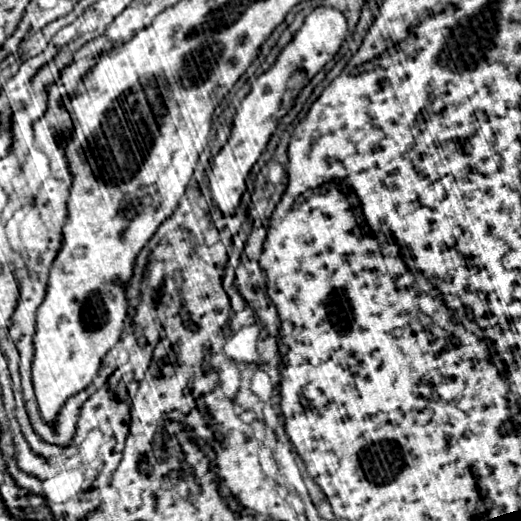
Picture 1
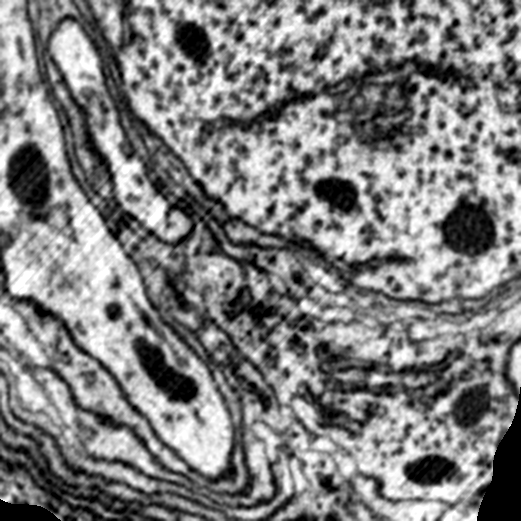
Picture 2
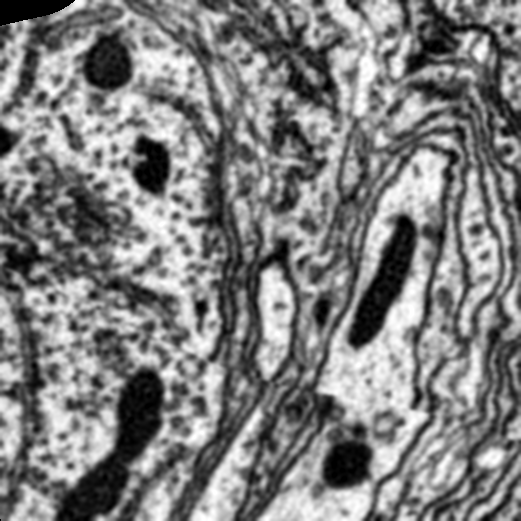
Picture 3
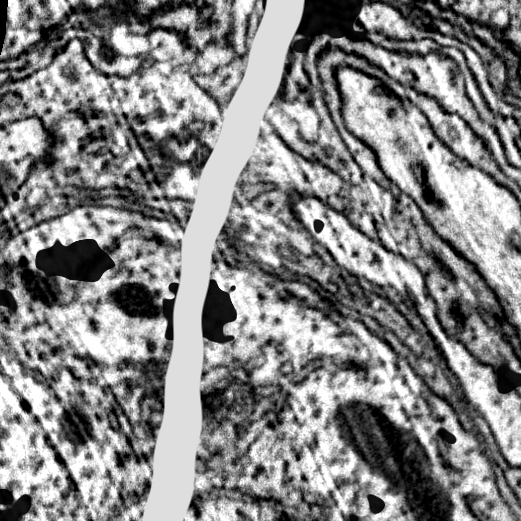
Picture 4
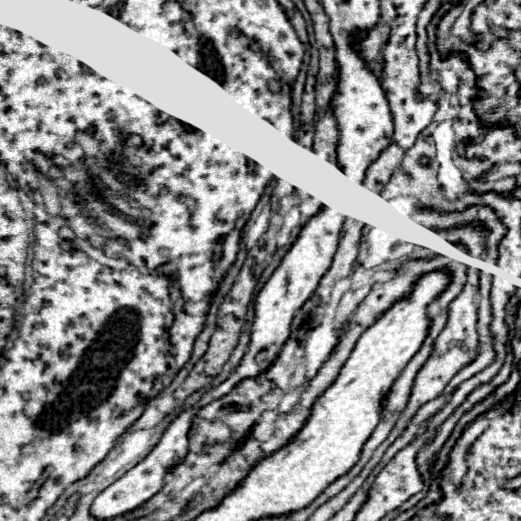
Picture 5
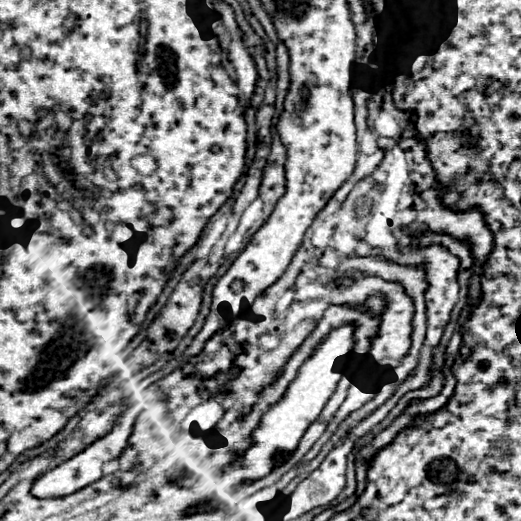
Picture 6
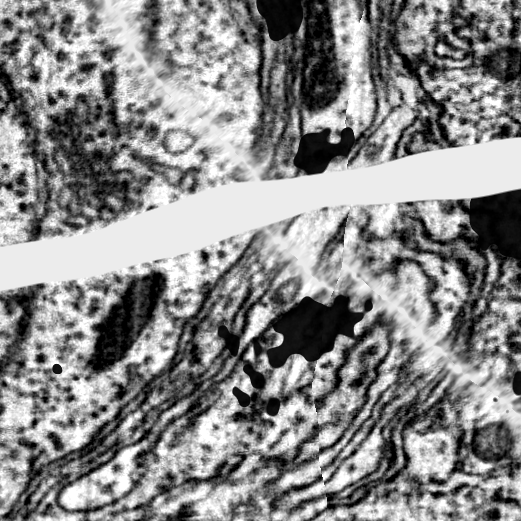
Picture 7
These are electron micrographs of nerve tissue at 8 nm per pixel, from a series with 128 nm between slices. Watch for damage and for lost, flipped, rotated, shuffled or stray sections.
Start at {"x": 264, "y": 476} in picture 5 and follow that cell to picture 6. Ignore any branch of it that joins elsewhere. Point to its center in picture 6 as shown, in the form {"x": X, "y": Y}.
{"x": 285, "y": 423}

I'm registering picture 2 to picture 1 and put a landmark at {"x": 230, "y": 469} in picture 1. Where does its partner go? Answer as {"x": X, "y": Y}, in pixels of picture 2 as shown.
{"x": 391, "y": 366}

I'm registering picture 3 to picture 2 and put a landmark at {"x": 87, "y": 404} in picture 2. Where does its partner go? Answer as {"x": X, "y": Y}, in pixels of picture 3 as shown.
{"x": 477, "y": 270}

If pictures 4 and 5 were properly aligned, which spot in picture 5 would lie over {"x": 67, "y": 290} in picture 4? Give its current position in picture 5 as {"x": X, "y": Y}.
{"x": 215, "y": 27}

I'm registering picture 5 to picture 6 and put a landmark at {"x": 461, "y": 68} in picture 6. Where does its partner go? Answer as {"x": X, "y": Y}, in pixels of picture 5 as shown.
{"x": 489, "y": 31}

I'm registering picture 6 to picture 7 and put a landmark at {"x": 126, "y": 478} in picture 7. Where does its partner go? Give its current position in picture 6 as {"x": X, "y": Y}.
{"x": 89, "y": 472}

